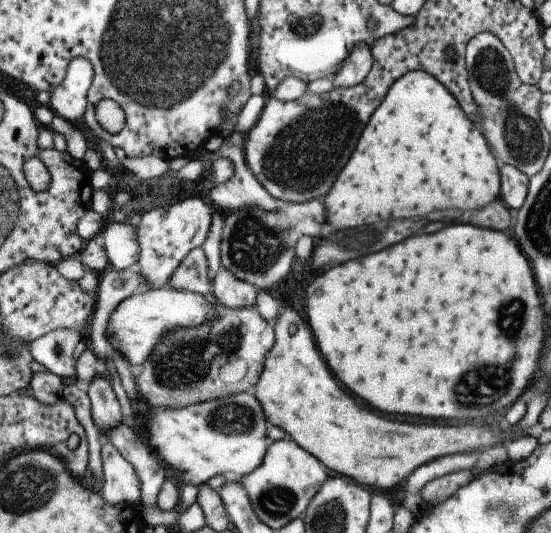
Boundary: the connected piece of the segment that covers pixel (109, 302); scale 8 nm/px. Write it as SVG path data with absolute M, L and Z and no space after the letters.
M110 265L106 269L106 275L100 277L98 289L96 289L96 313L92 319L92 325L88 329L88 337L94 345L94 351L100 359L112 359L112 345L108 339L108 325L112 313L132 295L138 295L142 289L146 289L148 283L144 283L144 273L138 267L132 269L116 269Z

